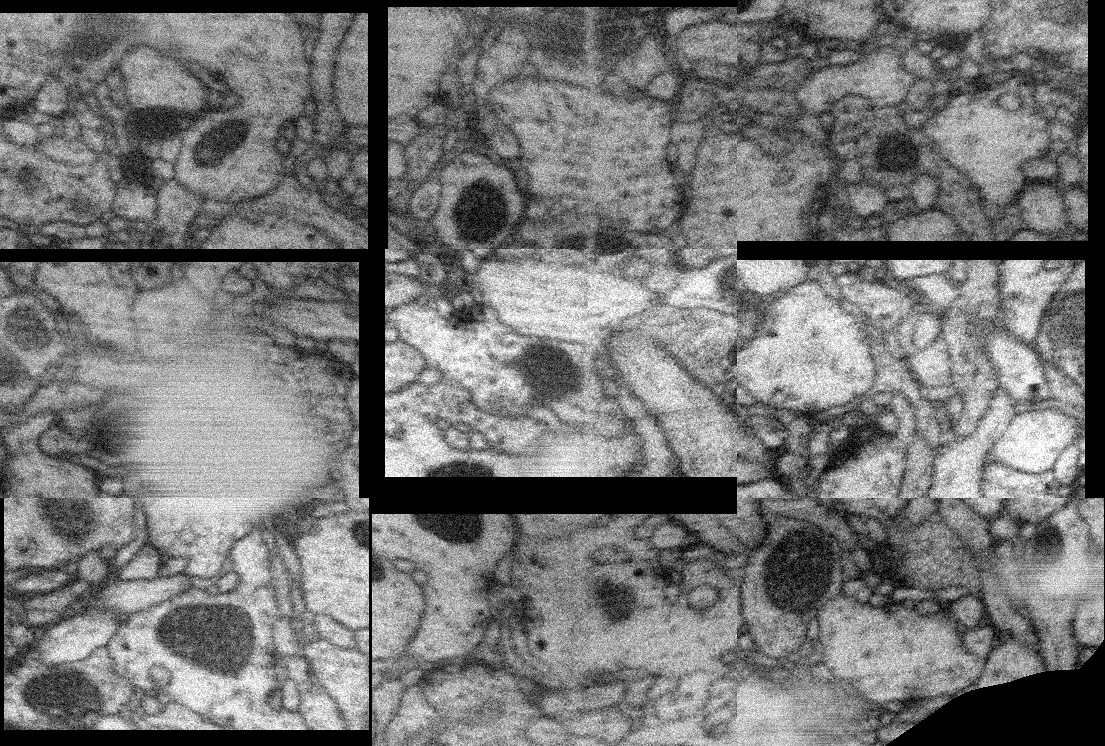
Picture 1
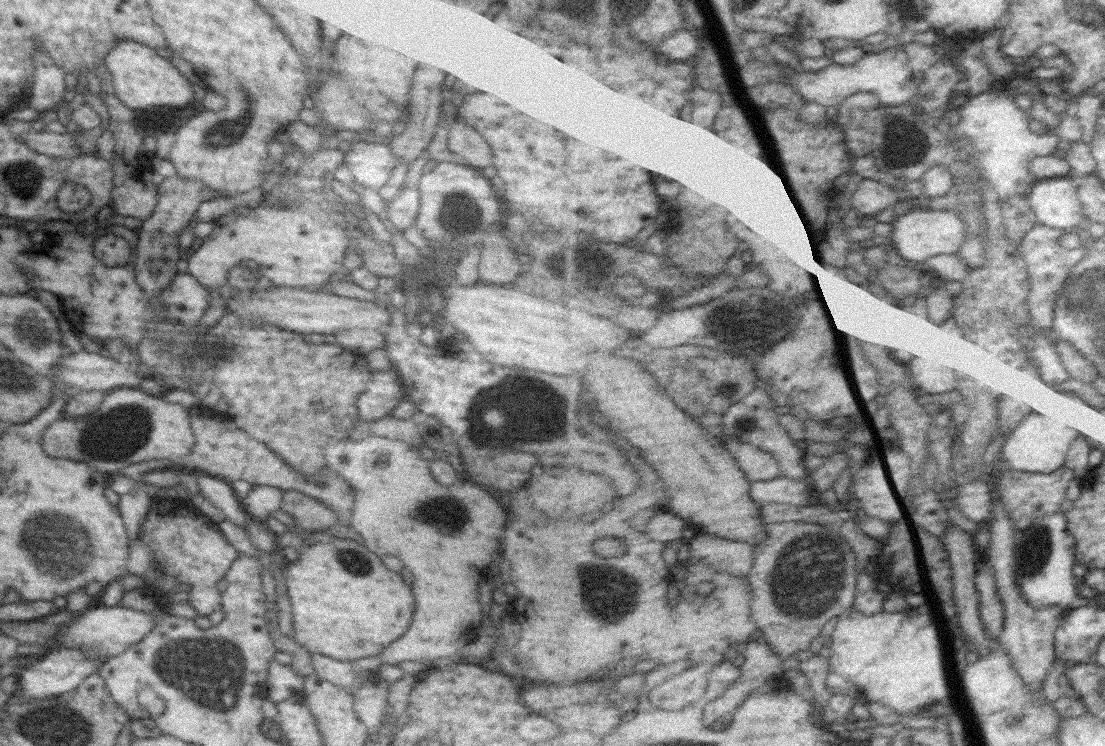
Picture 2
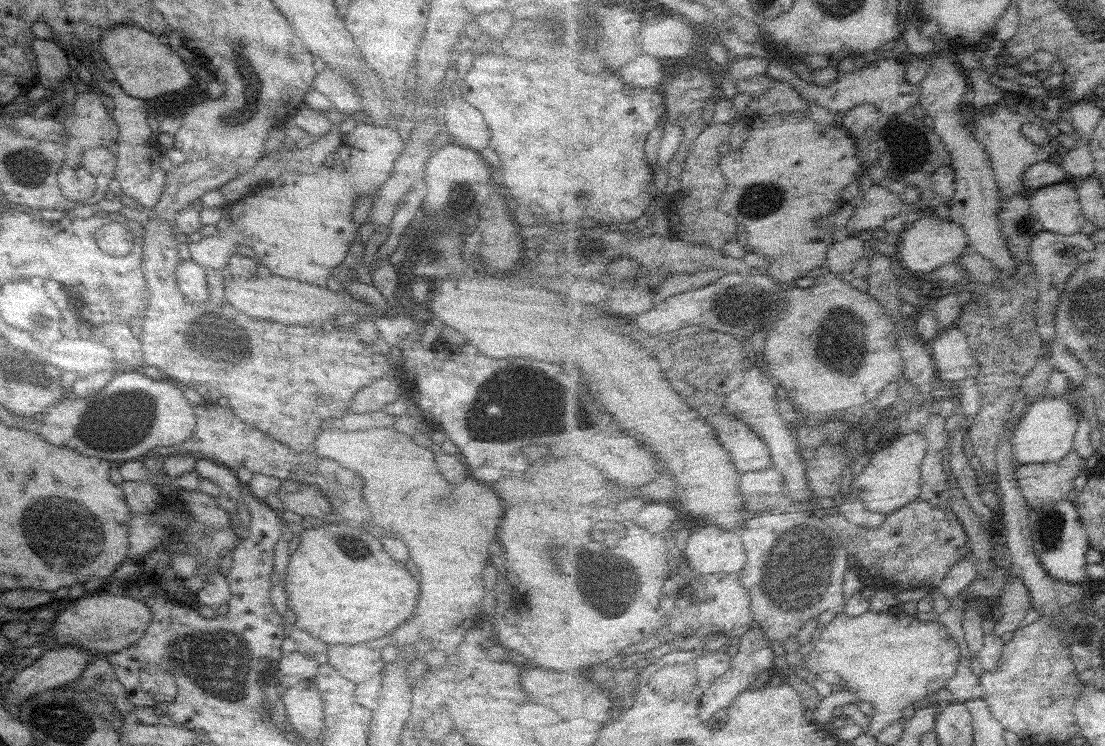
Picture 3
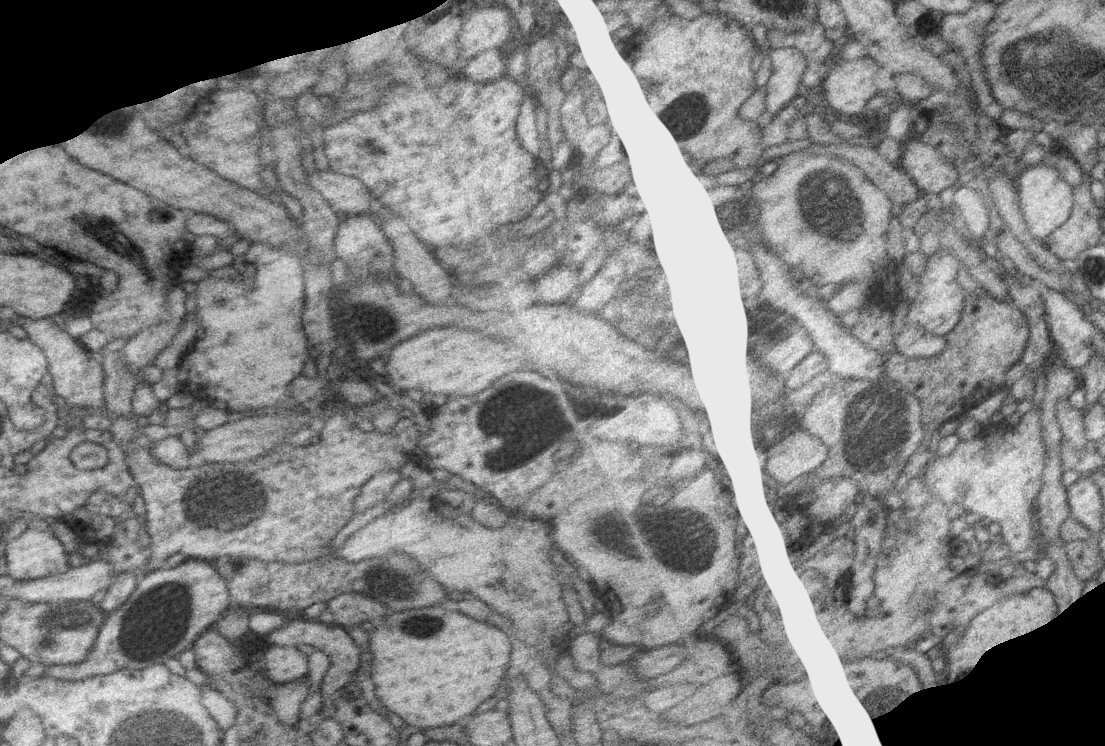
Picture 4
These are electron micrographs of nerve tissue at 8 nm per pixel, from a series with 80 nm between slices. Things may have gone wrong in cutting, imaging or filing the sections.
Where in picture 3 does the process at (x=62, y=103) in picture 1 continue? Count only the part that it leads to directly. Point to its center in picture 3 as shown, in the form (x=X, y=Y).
(x=52, y=65)

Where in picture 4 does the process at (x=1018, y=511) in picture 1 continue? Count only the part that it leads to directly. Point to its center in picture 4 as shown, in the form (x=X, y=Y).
(x=1084, y=230)

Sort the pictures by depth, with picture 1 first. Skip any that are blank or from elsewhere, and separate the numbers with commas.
1, 2, 3, 4

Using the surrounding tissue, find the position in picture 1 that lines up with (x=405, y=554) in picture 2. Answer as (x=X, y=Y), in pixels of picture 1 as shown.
(x=413, y=558)

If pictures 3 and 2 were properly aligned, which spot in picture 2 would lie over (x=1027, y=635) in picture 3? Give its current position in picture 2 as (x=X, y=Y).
(x=998, y=655)

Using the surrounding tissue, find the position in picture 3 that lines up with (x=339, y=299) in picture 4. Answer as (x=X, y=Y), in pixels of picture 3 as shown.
(x=410, y=213)

